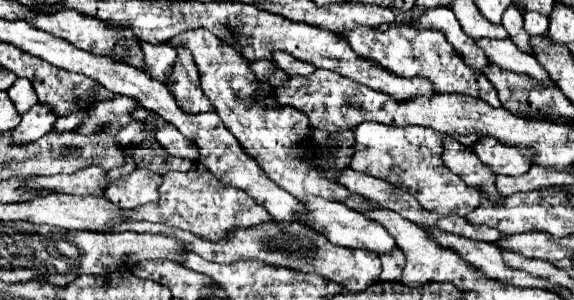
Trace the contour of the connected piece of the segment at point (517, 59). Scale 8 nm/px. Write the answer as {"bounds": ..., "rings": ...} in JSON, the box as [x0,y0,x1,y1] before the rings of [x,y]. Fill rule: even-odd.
{"bounds":[476,38,550,84],"rings":[[[478,38],[476,44],[484,50],[484,54],[488,54],[488,60],[492,64],[496,64],[504,70],[518,72],[518,74],[528,74],[540,84],[550,84],[550,78],[548,78],[548,72],[544,70],[544,66],[540,66],[532,54],[524,54],[522,50],[516,50],[516,46],[512,46],[512,42],[508,38],[504,38],[504,40]]]}

